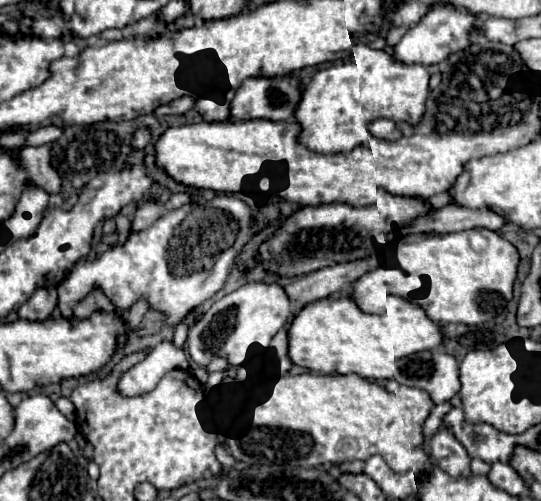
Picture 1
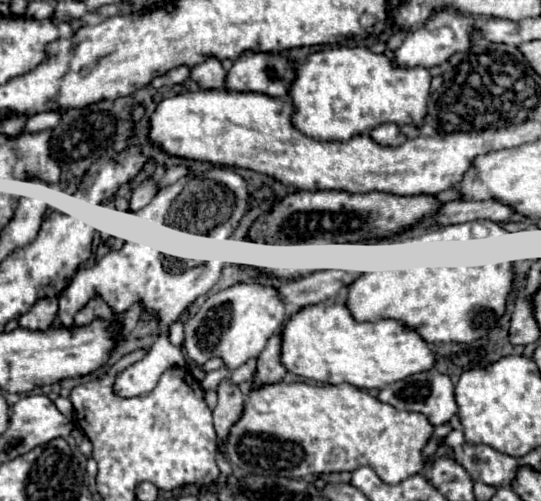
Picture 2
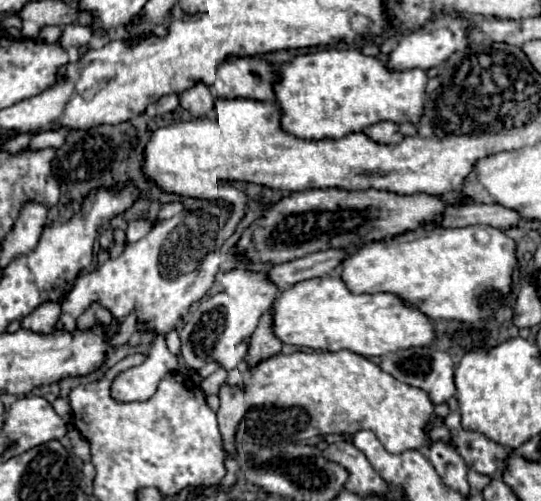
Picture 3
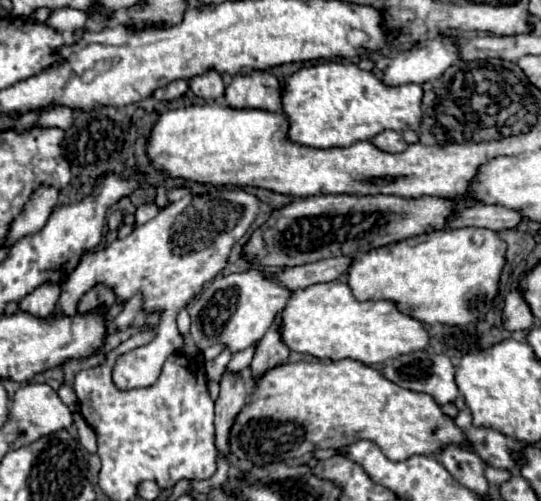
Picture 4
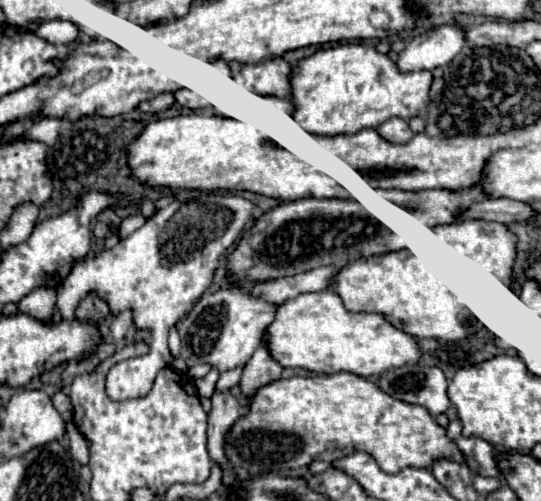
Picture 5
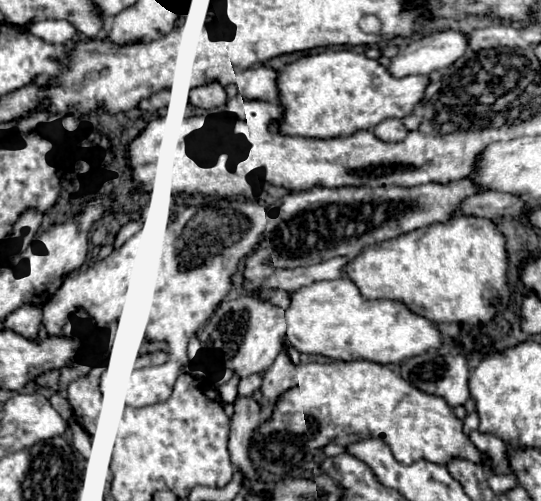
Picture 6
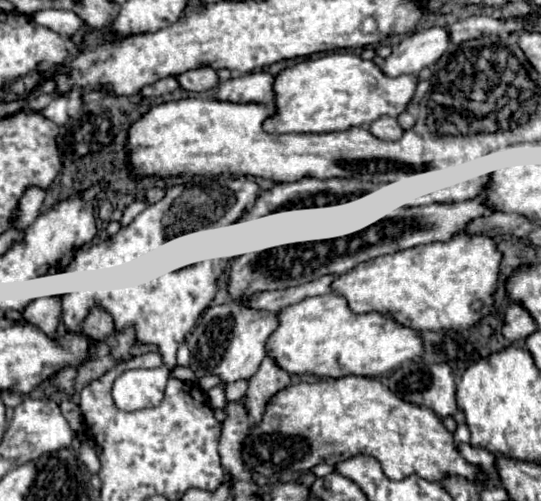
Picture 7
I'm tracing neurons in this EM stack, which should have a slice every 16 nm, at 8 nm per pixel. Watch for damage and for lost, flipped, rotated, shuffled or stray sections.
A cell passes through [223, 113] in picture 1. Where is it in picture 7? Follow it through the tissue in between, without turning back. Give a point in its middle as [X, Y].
[201, 80]

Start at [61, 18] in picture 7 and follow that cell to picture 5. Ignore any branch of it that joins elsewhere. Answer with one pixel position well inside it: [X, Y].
[57, 32]

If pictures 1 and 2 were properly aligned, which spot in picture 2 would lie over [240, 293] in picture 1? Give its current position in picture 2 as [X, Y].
[234, 289]

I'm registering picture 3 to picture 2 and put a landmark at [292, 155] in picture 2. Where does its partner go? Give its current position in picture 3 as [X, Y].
[285, 158]

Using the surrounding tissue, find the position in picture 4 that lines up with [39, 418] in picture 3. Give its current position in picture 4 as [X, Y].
[45, 406]

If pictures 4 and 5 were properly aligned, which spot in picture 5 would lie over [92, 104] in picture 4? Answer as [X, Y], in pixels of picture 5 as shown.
[78, 117]

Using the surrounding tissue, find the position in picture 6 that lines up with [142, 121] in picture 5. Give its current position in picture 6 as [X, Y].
[145, 120]

